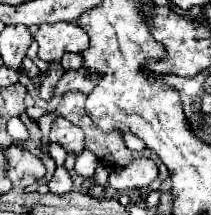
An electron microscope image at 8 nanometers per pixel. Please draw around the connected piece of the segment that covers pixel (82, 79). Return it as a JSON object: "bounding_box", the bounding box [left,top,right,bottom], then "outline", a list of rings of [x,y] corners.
{"bounding_box":[52,68,96,96],"outline":[[[84,68],[80,70],[68,70],[62,74],[62,78],[58,80],[56,88],[52,90],[52,96],[58,96],[58,94],[64,94],[68,90],[78,90],[78,92],[84,92],[88,94],[92,88],[94,88],[94,82],[96,80],[90,80],[88,78],[88,72]]]}

